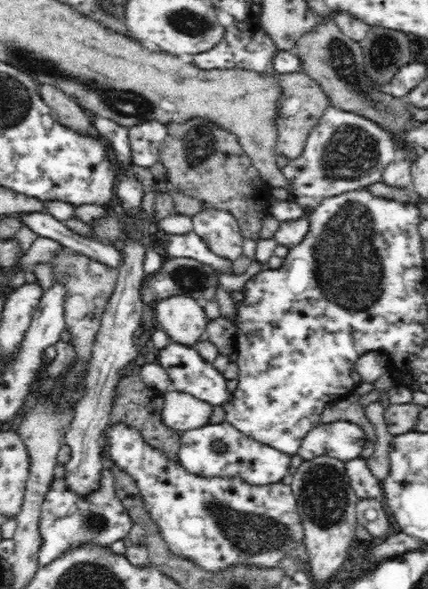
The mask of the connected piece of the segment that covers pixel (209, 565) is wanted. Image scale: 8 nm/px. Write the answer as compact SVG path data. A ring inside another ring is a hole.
M111 420L105 432L105 440L109 442L107 452L115 462L115 467L123 471L128 479L135 480L134 486L143 494L147 514L168 552L193 560L208 572L227 570L235 564L255 564L265 566L265 571L271 571L271 566L277 568L281 558L285 558L293 552L295 546L299 546L299 542L303 540L303 525L299 520L297 500L289 485L282 482L253 485L239 477L207 478L193 475L185 471L179 461L171 461L159 449L145 444L144 434L133 426L125 426L125 423Z

